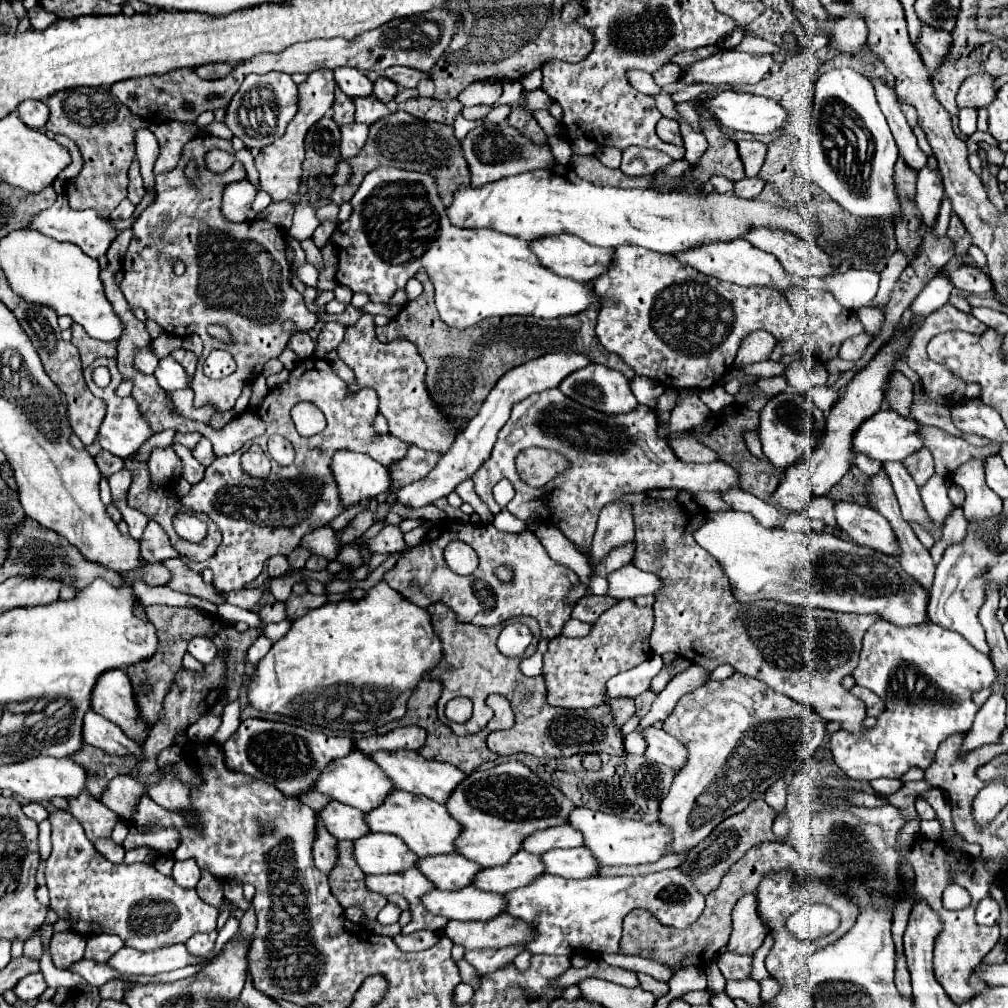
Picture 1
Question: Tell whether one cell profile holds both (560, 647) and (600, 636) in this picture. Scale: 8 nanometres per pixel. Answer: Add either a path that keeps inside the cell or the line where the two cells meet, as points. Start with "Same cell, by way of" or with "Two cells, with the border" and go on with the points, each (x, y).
Same cell, by way of (580, 646)

